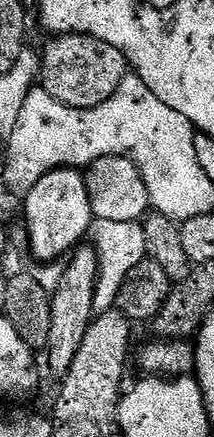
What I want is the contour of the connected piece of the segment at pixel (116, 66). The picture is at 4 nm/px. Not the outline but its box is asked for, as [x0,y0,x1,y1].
[40,33,130,109]

